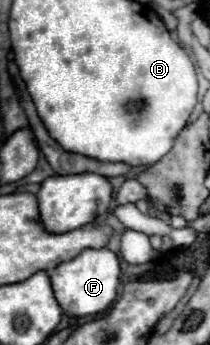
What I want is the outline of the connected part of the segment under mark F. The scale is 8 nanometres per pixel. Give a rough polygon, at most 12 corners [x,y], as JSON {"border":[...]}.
{"border":[[87,248],[53,268],[63,312],[101,314],[117,296],[119,258]]}

